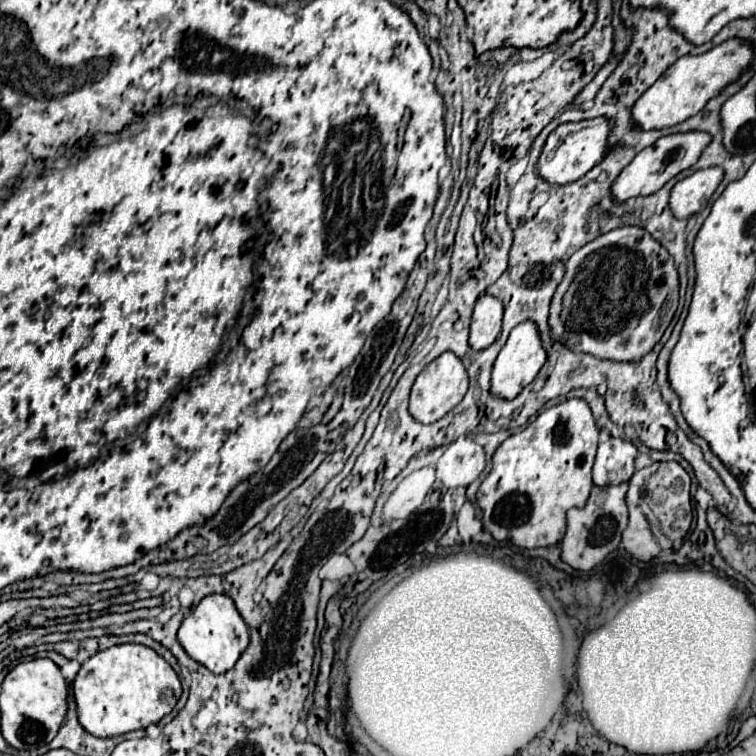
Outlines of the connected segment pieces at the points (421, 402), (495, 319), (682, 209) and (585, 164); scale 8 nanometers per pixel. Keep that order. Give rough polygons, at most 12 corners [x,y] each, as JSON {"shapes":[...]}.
{"shapes":[[[443,353],[415,379],[409,413],[429,425],[467,393],[459,357]],[[475,303],[469,345],[487,349],[501,333],[503,303]],[[707,167],[677,181],[669,201],[687,219],[709,203],[721,167]],[[605,117],[559,125],[537,171],[553,185],[577,181],[609,147]]]}

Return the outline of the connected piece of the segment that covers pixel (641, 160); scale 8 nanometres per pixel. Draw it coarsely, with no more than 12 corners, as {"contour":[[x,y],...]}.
{"contour":[[705,131],[659,137],[619,173],[617,201],[651,195],[693,167]]}

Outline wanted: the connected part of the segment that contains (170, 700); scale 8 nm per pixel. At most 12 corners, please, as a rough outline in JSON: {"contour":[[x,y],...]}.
{"contour":[[125,643],[73,681],[83,729],[145,729],[181,697],[173,667]]}

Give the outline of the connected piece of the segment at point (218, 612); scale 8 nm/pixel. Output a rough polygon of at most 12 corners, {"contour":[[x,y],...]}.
{"contour":[[207,595],[177,639],[211,673],[227,673],[249,645],[229,595]]}

